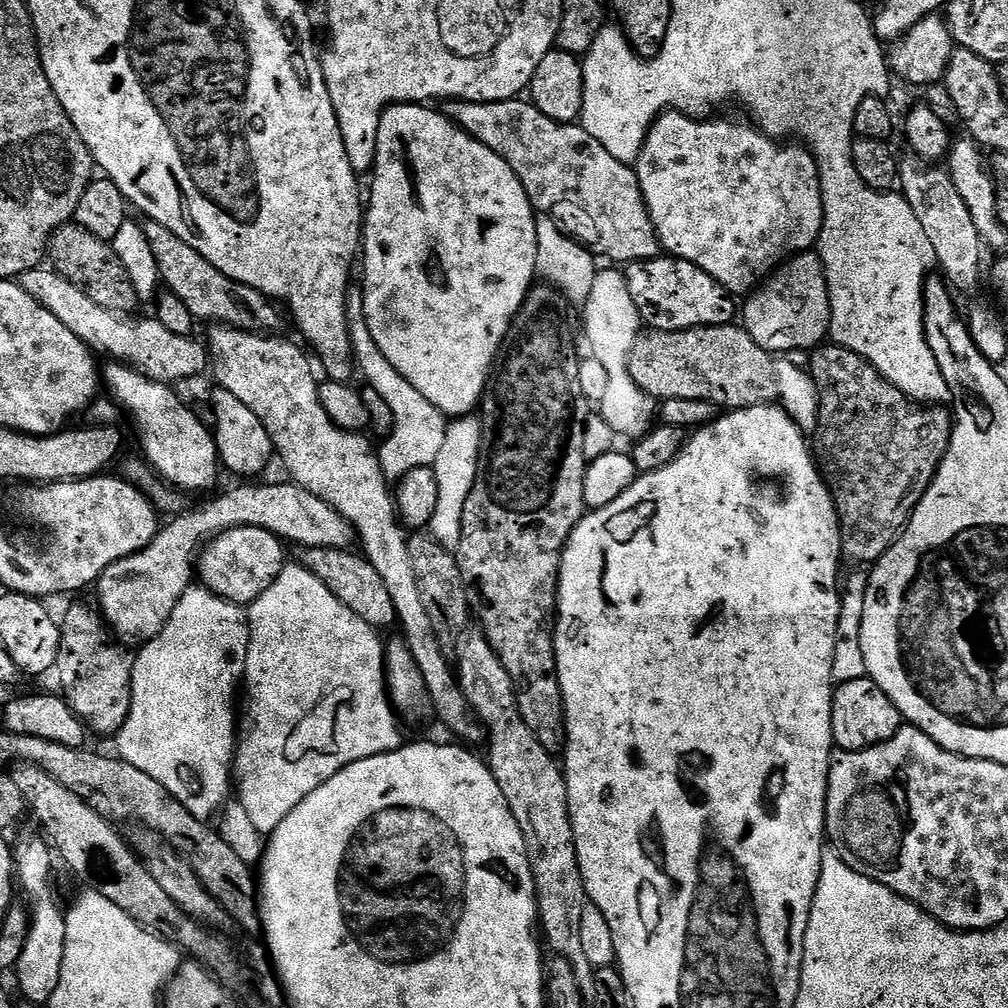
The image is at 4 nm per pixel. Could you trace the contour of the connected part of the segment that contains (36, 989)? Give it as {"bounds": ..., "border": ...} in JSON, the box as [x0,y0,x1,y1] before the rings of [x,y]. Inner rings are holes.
{"bounds":[13,835,67,1005],"border":[[[24,835],[13,845],[13,867],[17,885],[30,899],[28,932],[20,948],[14,975],[23,996],[34,1004],[47,1005],[61,977],[61,962],[65,957],[67,917],[60,908],[52,886],[52,850],[47,841],[37,835]]]}

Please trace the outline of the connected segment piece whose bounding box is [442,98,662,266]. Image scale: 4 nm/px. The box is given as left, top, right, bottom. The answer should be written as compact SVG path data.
M524 98L499 100L498 102L470 102L454 100L443 105L444 115L449 116L459 128L469 132L478 142L490 146L518 174L533 209L552 210L555 204L565 200L568 204L577 204L586 215L592 216L596 228L600 231L600 252L609 256L617 265L624 266L634 260L652 260L661 255L660 240L656 237L656 227L644 205L644 195L636 177L635 167L618 162L606 151L606 146L598 142L581 127L579 123L560 124L546 118L542 110Z

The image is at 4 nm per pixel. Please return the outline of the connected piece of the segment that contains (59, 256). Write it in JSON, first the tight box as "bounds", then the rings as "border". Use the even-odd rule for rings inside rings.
{"bounds":[46,222,138,314],"border":[[[75,222],[63,224],[48,240],[46,249],[47,259],[51,267],[58,274],[62,274],[74,286],[78,286],[98,306],[106,306],[106,310],[126,312],[129,314],[137,311],[138,297],[134,286],[130,282],[130,274],[126,274],[126,266],[120,260],[119,251],[107,240],[90,234],[90,230],[80,227]]]}

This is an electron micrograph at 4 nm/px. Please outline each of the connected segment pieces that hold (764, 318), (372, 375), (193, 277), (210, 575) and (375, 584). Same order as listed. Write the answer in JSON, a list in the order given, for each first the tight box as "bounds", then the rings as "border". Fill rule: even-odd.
[{"bounds":[742,250,832,354],"border":[[[812,250],[795,253],[785,260],[742,304],[742,327],[748,331],[750,338],[754,338],[754,342],[758,342],[758,346],[762,346],[762,350],[773,354],[779,354],[779,352],[792,354],[788,352],[800,352],[803,348],[805,350],[818,348],[825,343],[831,326],[832,307],[828,297],[828,279],[824,276],[823,262]]]},{"bounds":[348,286,449,478],"border":[[[352,286],[348,289],[348,333],[352,335],[352,354],[355,363],[364,371],[364,376],[384,395],[388,408],[392,411],[392,433],[388,441],[378,448],[380,460],[392,460],[392,468],[396,468],[396,478],[414,467],[433,467],[438,450],[447,436],[449,421],[434,405],[426,402],[390,362],[386,362],[386,354],[378,350],[378,342],[374,342],[369,321],[364,318],[364,289]]]},{"bounds":[142,219,285,334],"border":[[[149,219],[143,221],[142,227],[150,250],[154,250],[154,262],[158,262],[163,287],[168,287],[184,303],[184,308],[190,315],[197,316],[200,320],[216,320],[212,322],[220,326],[241,328],[243,332],[276,334],[281,331],[279,328],[283,326],[285,317],[267,296],[250,286],[237,284],[229,276],[222,274],[222,270],[206,262],[206,258],[202,258],[202,254],[198,254],[194,246],[182,242],[182,238],[174,234],[174,230],[166,230],[166,226]]]},{"bounds":[199,528,285,605],"border":[[[225,528],[199,549],[199,583],[231,604],[251,605],[285,568],[283,547],[280,537],[261,528]]]},{"bounds":[298,547,398,630],"border":[[[305,547],[301,552],[304,553],[298,556],[299,563],[303,564],[306,570],[313,572],[325,584],[330,594],[334,594],[334,598],[350,606],[350,610],[354,610],[358,618],[362,618],[377,630],[385,630],[384,628],[397,623],[398,619],[394,610],[394,602],[390,598],[390,590],[386,590],[386,582],[382,582],[374,566],[370,566],[370,562],[365,560],[363,555],[356,553],[355,556],[355,551],[347,548]]]}]

